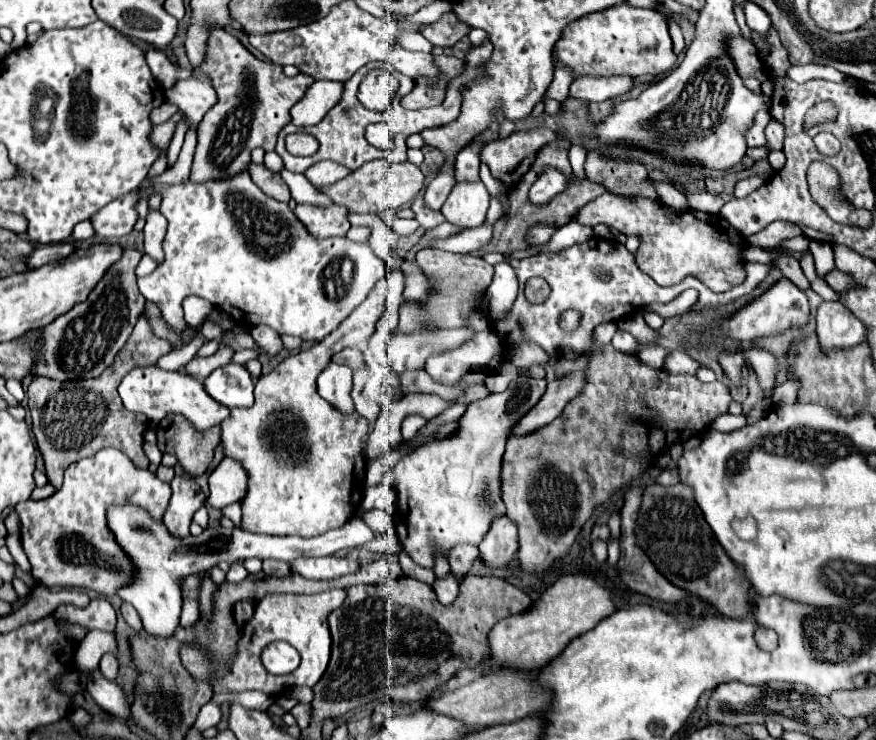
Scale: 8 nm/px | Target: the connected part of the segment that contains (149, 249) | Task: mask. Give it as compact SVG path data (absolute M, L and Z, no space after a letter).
M149 209L149 213L147 213L147 225L145 225L145 229L143 229L143 233L145 233L143 253L151 255L151 257L157 259L157 261L163 259L161 241L163 241L165 229L167 229L167 219L159 213L159 209Z

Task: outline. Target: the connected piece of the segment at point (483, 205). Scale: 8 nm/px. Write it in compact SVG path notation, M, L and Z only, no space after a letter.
M481 181L457 183L441 207L447 223L459 229L479 227L485 221L489 209L489 193Z

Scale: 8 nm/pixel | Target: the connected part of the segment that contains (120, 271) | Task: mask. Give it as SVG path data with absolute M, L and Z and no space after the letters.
M125 247L121 259L111 265L97 287L89 293L87 301L77 303L73 309L57 317L43 329L43 355L39 365L35 365L33 375L47 375L57 381L89 379L99 377L115 359L115 355L125 347L139 315L143 313L145 297L137 287L135 267L139 265L143 253L135 247Z

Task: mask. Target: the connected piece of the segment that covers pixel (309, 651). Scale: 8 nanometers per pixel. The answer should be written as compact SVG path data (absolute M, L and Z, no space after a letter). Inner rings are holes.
M331 589L325 593L317 593L317 595L271 595L271 597L263 597L263 601L259 601L255 605L255 615L249 621L251 627L251 635L241 639L241 651L235 659L235 663L231 665L229 673L221 679L221 685L217 685L219 691L263 691L271 697L285 693L285 689L289 687L297 687L297 685L305 685L305 687L313 687L319 677L325 673L327 663L329 663L329 655L331 655L331 635L329 635L329 627L327 627L327 615L337 609L345 599L345 591L343 589ZM273 641L287 641L291 643L299 653L301 653L301 665L285 675L273 675L267 673L267 669L261 665L261 651L265 649L265 645L273 643Z

